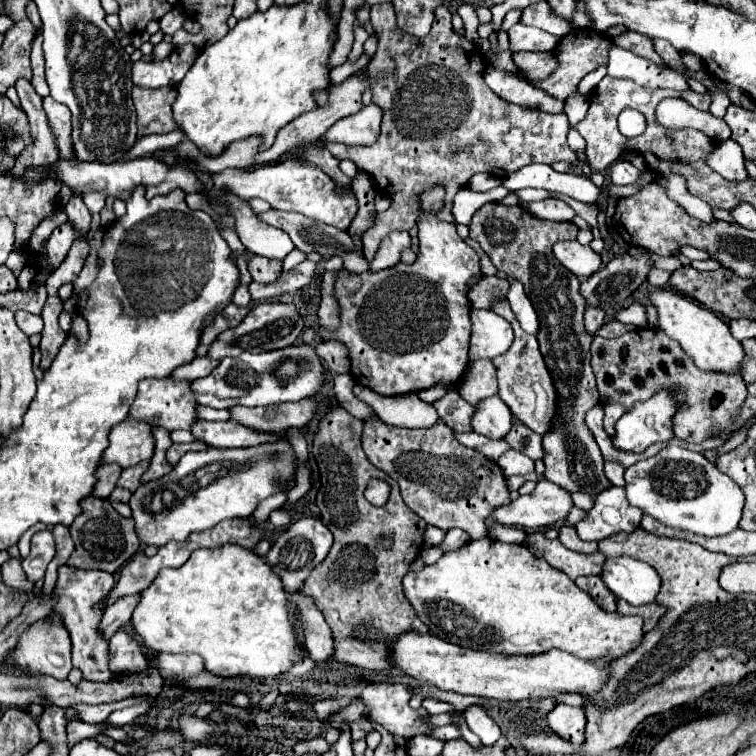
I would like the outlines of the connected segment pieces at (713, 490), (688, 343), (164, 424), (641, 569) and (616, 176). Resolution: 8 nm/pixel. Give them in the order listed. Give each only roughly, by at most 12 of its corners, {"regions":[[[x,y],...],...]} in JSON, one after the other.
{"regions":[[[667,446],[625,470],[631,506],[706,537],[745,494],[701,452]],[[671,290],[649,298],[659,326],[699,370],[741,376],[743,346]],[[141,380],[129,418],[189,430],[189,382]],[[629,556],[607,560],[601,578],[633,606],[655,602],[657,572]],[[627,160],[611,166],[613,184],[635,184],[641,172]]]}

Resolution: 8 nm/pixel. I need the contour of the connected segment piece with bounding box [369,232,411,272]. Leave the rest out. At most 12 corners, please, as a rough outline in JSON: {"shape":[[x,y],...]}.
{"shape":[[391,232],[369,270],[385,270],[401,262],[411,246],[407,232]]}

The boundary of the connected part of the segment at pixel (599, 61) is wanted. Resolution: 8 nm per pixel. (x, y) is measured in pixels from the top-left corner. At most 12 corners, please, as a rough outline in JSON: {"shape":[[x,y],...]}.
{"shape":[[575,28],[553,50],[559,68],[541,82],[565,100],[581,78],[607,64],[613,40]]}

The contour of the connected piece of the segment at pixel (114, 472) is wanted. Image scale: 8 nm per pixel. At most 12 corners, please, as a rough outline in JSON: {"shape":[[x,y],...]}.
{"shape":[[117,464],[97,468],[95,498],[107,498],[121,474]]}

